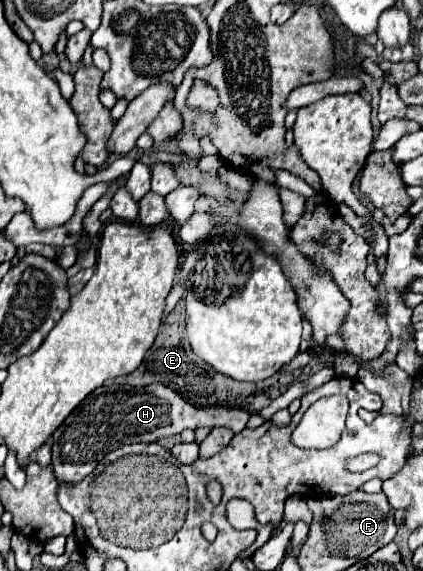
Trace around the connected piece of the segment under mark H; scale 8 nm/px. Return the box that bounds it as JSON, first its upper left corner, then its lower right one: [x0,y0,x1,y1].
[51,383,249,485]

